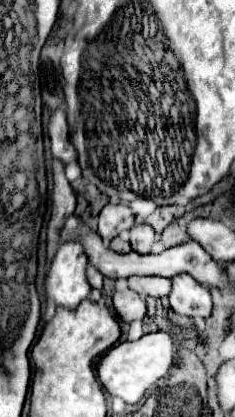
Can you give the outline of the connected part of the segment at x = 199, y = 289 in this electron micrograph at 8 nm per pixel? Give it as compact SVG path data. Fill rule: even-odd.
M191 275L173 277L173 291L169 293L171 309L191 319L207 319L211 315L211 293Z

